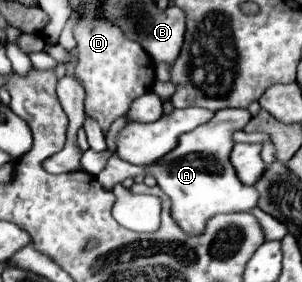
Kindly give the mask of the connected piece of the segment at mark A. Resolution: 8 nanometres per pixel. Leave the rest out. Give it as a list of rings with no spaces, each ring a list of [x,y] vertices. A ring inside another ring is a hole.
[[[246,108],[218,110],[216,116],[210,120],[210,124],[202,124],[196,130],[182,134],[178,138],[178,144],[174,146],[174,150],[170,150],[166,156],[162,156],[152,166],[146,166],[146,168],[134,166],[130,162],[120,160],[118,154],[114,152],[110,156],[110,160],[106,162],[104,170],[96,178],[98,178],[102,188],[112,190],[118,182],[122,182],[126,178],[138,178],[138,176],[152,174],[158,180],[158,186],[162,186],[162,190],[172,198],[172,212],[170,214],[172,214],[174,222],[180,226],[180,230],[184,234],[198,236],[204,232],[206,222],[214,214],[248,212],[258,202],[258,192],[252,186],[246,186],[236,178],[234,168],[228,160],[228,154],[230,154],[232,144],[234,144],[232,132],[244,128],[250,118],[252,116]],[[208,170],[218,170],[218,172],[208,172]],[[234,182],[238,182],[238,186]],[[216,204],[220,206],[220,210]]]

